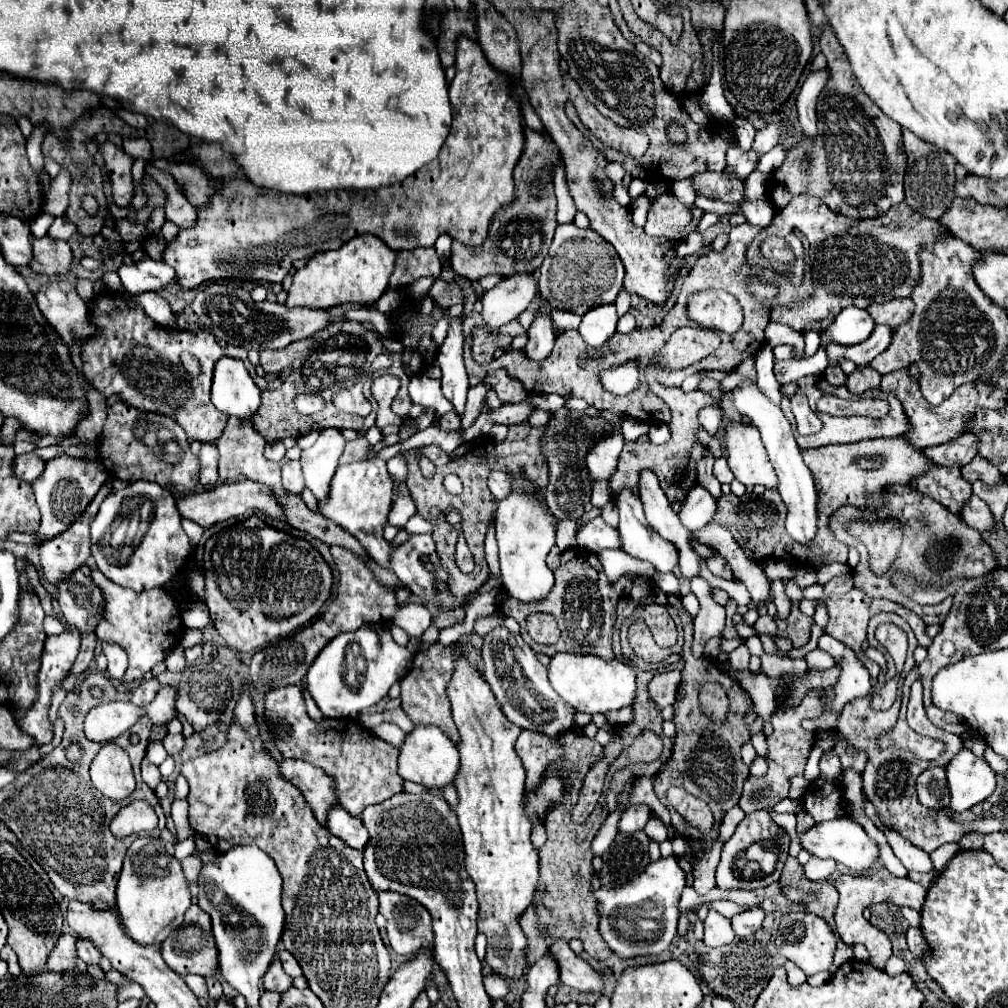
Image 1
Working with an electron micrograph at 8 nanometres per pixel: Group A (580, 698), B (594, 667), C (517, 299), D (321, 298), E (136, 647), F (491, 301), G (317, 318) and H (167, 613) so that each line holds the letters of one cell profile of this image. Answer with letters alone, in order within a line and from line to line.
A B
C F
D
E H
G

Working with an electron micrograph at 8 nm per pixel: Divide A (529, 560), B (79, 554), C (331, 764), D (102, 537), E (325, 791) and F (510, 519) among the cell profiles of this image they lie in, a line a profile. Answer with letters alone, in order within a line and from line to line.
A F
B
C
D
E

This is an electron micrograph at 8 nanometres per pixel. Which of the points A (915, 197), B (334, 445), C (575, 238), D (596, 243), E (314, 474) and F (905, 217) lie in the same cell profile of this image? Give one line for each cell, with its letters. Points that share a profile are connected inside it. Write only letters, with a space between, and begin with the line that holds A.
A
B E
C D
F

